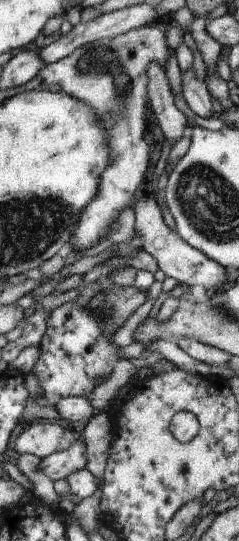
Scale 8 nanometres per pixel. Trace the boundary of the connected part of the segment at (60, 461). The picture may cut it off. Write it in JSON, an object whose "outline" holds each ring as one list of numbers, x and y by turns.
{"outline":[[76,440,72,448,66,452,52,452,52,454,42,454,42,460,38,464,40,474,50,478,52,482,56,480,68,480,70,474,78,470,86,470,88,466,88,446,84,440]]}

